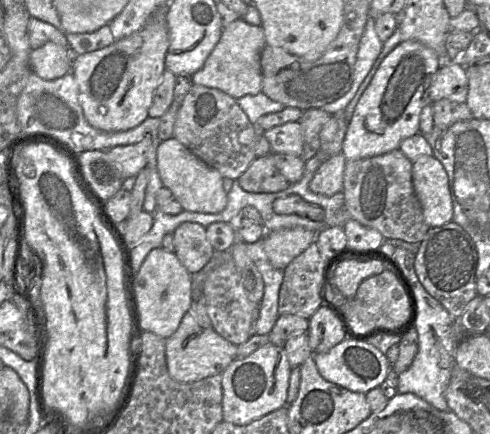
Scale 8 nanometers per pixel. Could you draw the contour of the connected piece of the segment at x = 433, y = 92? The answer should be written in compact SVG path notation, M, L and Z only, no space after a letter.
M458 61L445 63L433 77L429 89L429 101L441 99L466 103L468 79L465 67Z

